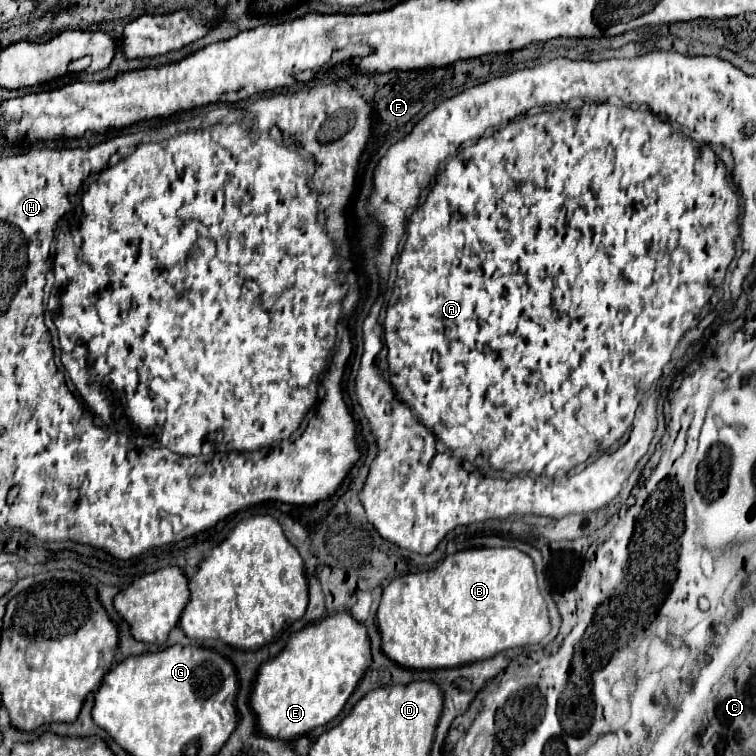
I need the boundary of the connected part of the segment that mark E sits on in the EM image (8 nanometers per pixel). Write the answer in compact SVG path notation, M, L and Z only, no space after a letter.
M347 612L325 616L301 628L299 632L293 632L287 646L273 660L261 664L261 668L257 670L249 704L255 714L259 732L265 732L265 736L273 736L275 740L289 742L307 734L313 728L329 724L343 710L347 698L353 694L353 688L357 688L365 668L371 664L369 646L371 644L365 626Z

